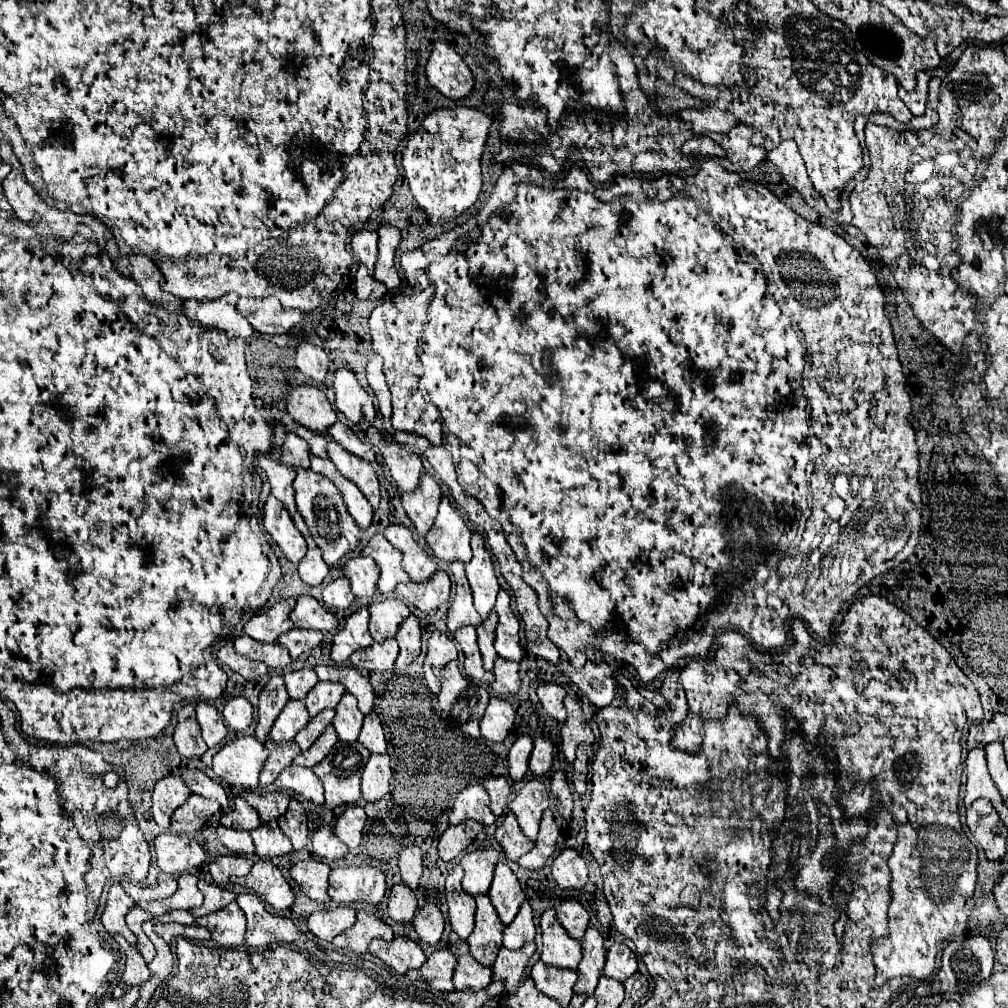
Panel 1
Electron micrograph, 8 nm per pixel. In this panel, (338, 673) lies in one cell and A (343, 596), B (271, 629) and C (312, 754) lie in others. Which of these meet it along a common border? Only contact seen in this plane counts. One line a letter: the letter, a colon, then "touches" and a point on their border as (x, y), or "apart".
A: apart
B: apart
C: apart

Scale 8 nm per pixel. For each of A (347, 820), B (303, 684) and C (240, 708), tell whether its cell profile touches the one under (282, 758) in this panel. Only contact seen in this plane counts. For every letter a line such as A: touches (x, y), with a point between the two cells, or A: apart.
A: apart
B: apart
C: apart

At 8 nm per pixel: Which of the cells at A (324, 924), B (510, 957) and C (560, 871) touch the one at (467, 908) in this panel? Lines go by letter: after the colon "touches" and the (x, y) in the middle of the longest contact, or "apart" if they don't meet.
A: apart
B: apart
C: apart

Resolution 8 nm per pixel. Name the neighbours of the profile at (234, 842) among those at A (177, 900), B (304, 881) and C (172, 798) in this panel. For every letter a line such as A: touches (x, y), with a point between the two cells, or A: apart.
A: apart
B: apart
C: apart

